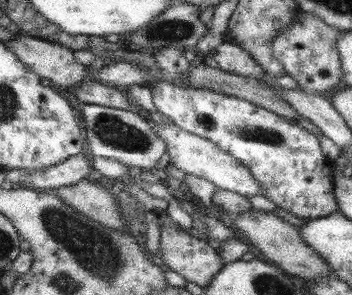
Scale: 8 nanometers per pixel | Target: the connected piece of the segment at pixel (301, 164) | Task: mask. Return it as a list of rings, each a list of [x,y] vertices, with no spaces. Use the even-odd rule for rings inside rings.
[[[156,81],[149,85],[149,91],[154,107],[164,119],[187,133],[213,142],[245,165],[260,186],[258,194],[272,200],[276,207],[307,220],[326,217],[334,211],[334,165],[330,165],[320,151],[316,136],[298,127],[294,121],[245,99],[210,89],[182,90],[170,83]]]

